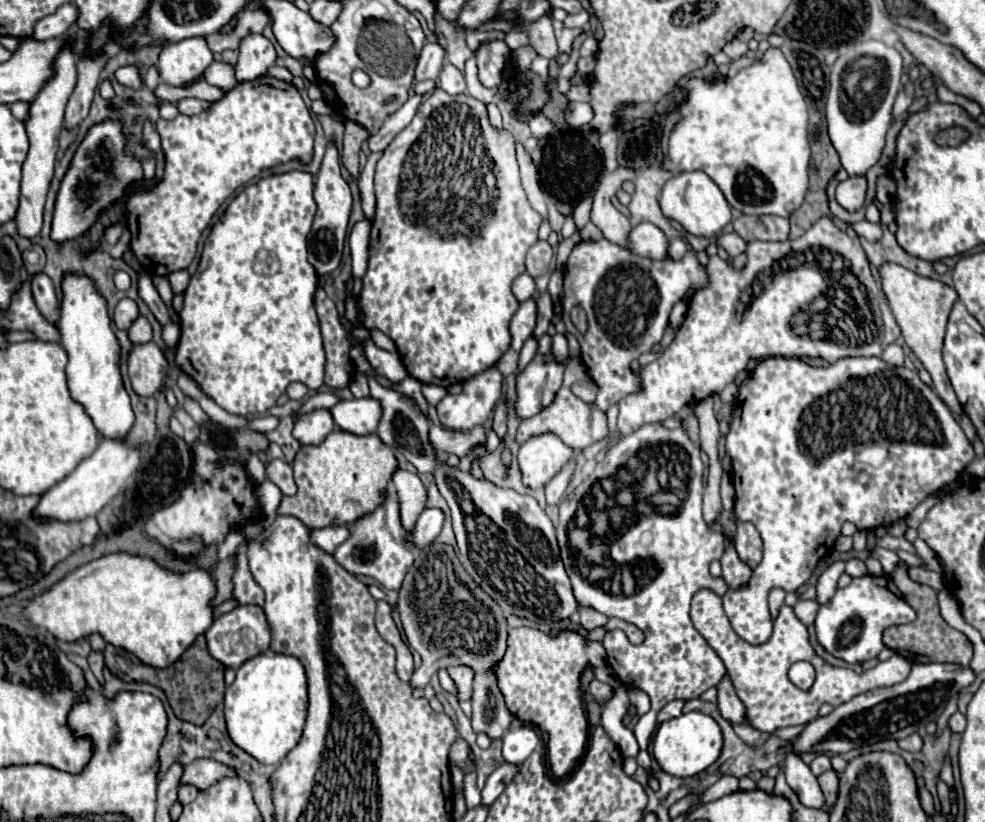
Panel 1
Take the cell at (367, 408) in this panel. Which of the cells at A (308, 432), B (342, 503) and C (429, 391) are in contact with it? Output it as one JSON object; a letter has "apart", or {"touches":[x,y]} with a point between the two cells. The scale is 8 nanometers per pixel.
{"A":{"touches":[332,417]},"B":{"touches":[354,433]},"C":"apart"}

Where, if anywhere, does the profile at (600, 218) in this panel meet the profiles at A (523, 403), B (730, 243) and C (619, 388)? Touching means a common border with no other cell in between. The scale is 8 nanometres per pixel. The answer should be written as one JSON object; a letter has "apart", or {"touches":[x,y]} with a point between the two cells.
{"A":"apart","B":"apart","C":{"touches":[612,242]}}

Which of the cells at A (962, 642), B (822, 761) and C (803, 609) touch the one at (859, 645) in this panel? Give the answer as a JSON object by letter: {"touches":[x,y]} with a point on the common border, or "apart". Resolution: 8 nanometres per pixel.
{"A":{"touches":[907,602]},"B":"apart","C":{"touches":[815,614]}}

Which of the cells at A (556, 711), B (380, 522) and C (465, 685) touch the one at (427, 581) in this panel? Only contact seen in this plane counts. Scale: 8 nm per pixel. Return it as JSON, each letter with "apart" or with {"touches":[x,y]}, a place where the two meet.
{"A":{"touches":[496,678]},"B":{"touches":[407,571]},"C":{"touches":[471,670]}}

